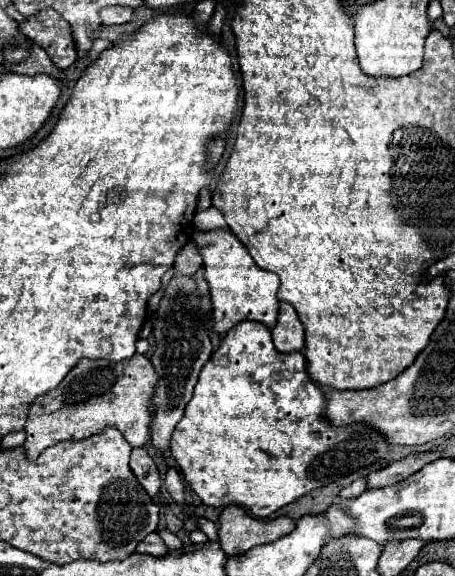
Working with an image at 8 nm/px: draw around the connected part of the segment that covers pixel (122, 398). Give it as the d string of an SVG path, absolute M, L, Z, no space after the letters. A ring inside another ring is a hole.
M135 353L129 361L121 363L109 363L109 361L79 361L79 365L57 385L57 389L51 389L49 393L37 397L33 405L29 405L27 413L27 425L25 425L25 441L23 441L23 451L27 459L35 459L43 449L57 445L61 441L83 441L91 435L97 435L109 427L115 427L121 431L125 441L131 447L143 447L151 439L151 425L153 425L153 393L159 377L157 371L153 369L151 361L145 355Z

